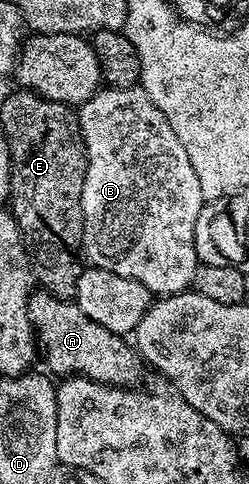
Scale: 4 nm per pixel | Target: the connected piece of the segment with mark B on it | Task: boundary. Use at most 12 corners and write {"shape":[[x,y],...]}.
{"shape":[[145,89],[80,105],[83,256],[186,291],[207,201]]}

